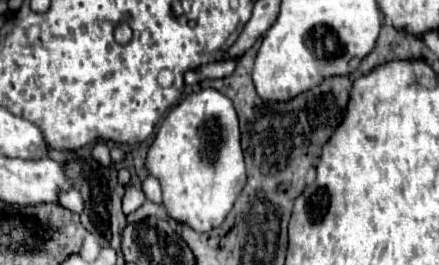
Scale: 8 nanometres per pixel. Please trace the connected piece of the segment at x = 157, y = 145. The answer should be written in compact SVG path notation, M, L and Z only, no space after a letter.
M215 89L187 95L163 119L147 151L145 167L161 183L163 207L169 219L197 233L219 227L247 183L239 119L233 103Z

